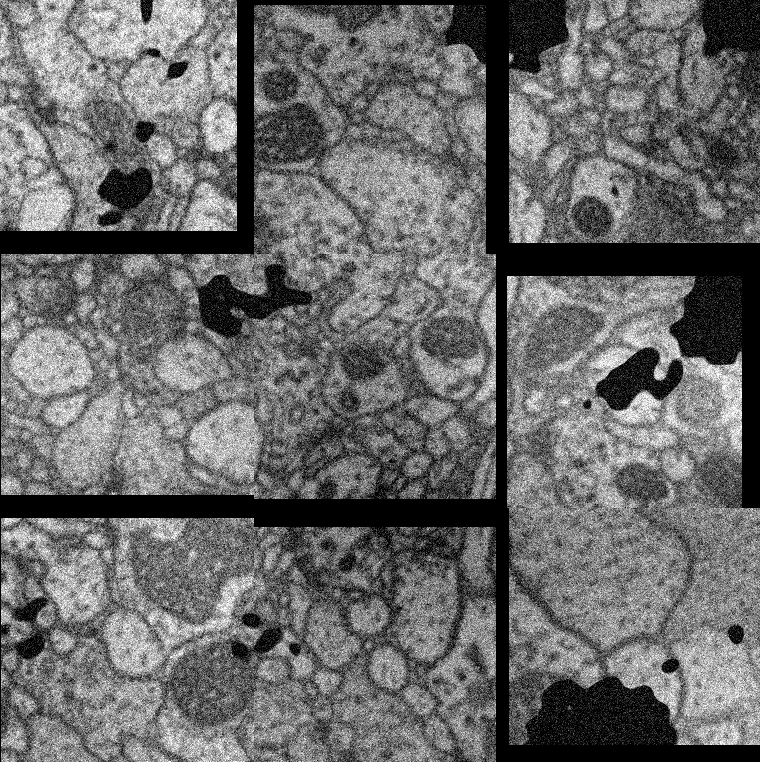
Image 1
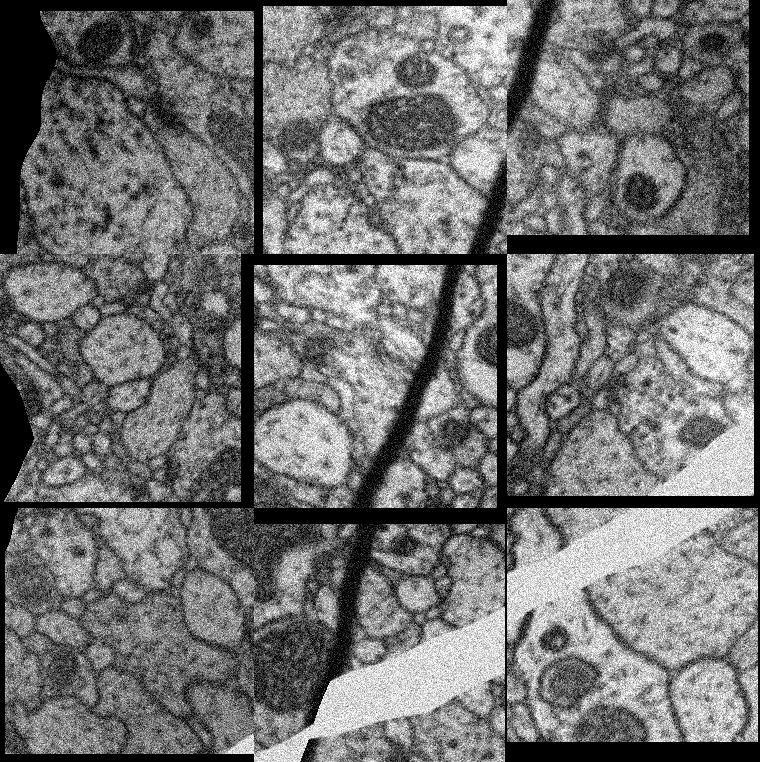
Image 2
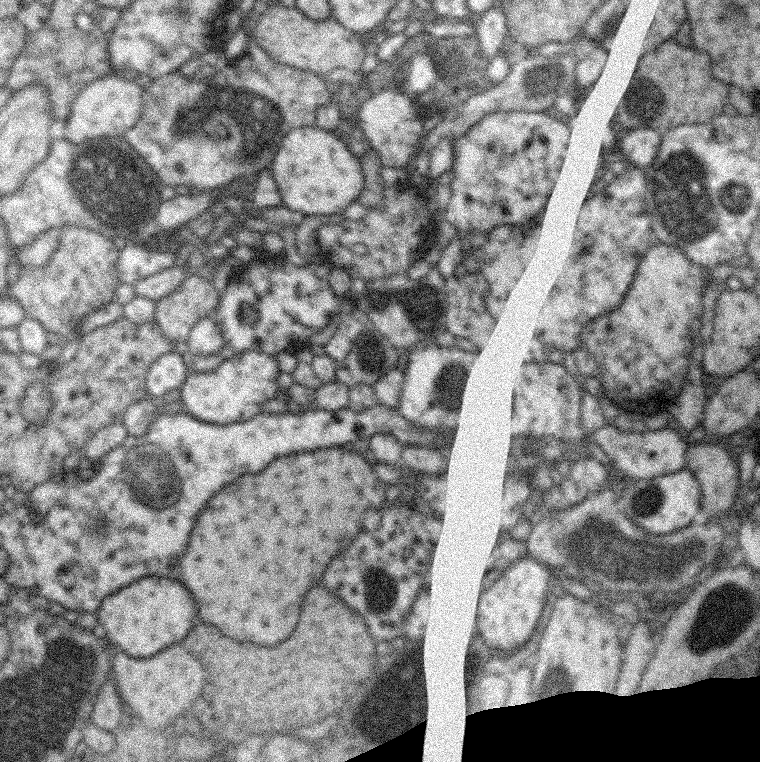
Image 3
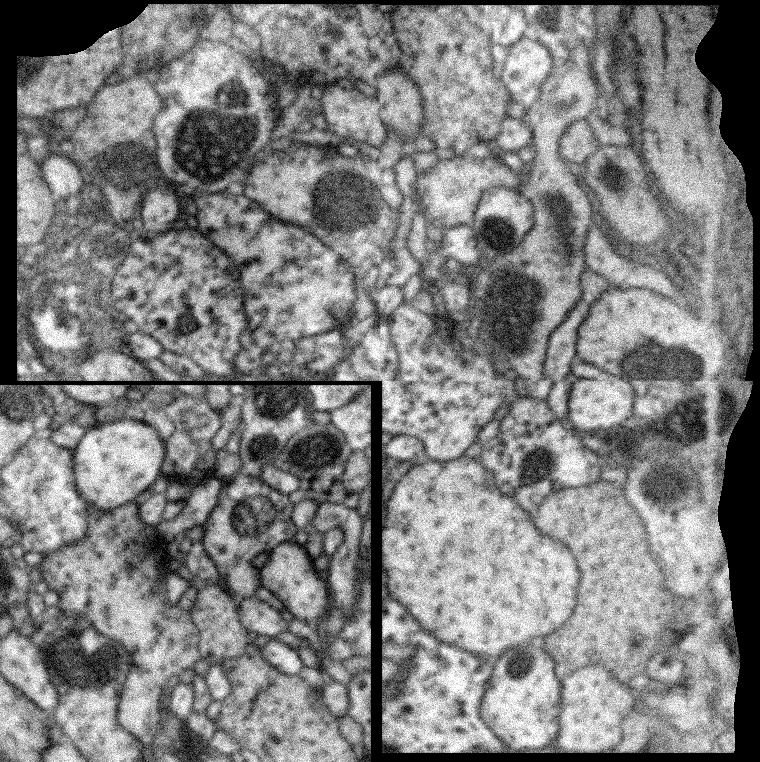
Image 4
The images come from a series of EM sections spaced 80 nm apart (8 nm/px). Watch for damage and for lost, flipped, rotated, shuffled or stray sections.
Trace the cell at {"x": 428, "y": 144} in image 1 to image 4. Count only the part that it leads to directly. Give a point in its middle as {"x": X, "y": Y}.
{"x": 347, "y": 113}

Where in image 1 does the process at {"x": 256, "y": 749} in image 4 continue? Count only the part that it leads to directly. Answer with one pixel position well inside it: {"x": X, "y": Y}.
{"x": 377, "y": 717}

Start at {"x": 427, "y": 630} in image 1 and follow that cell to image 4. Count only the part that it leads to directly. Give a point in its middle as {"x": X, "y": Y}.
{"x": 288, "y": 575}

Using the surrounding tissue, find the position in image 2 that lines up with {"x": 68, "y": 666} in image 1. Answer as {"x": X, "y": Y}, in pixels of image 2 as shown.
{"x": 140, "y": 619}

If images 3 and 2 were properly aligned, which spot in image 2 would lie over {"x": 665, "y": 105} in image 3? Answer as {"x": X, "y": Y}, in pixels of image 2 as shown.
{"x": 305, "y": 117}

